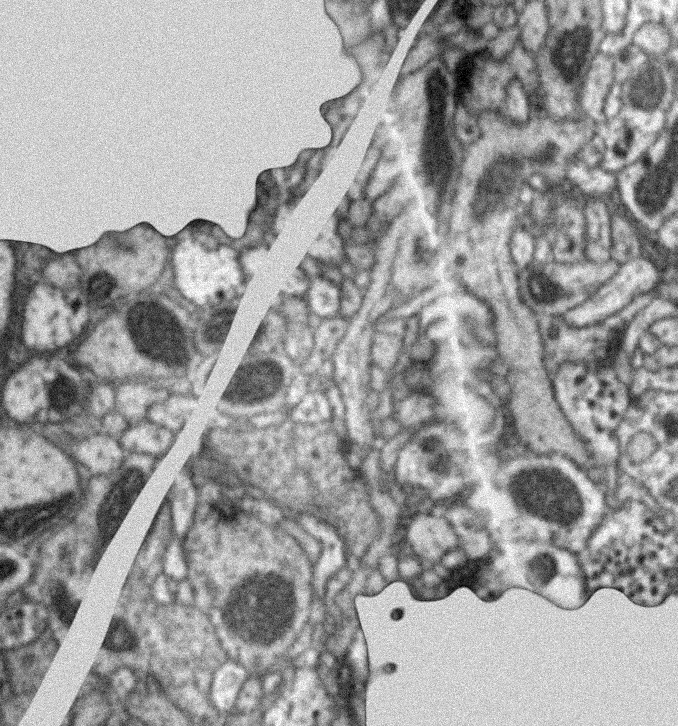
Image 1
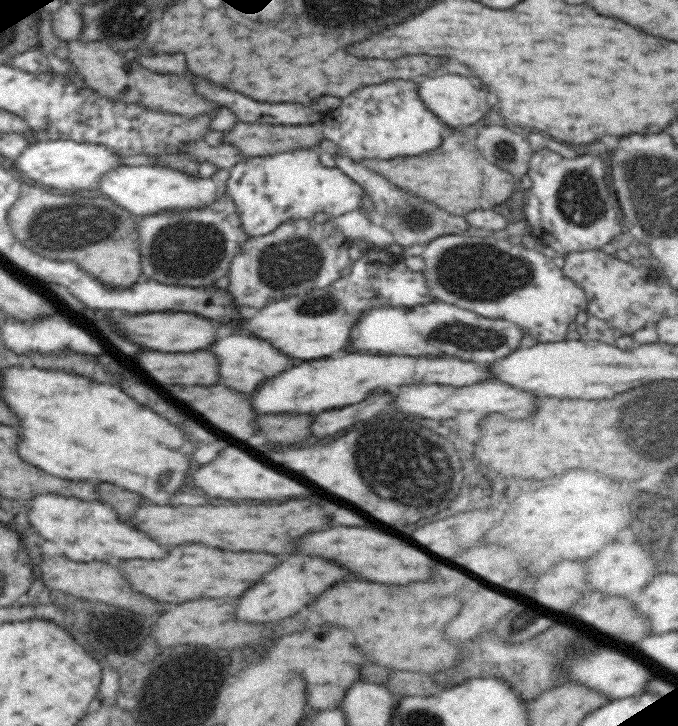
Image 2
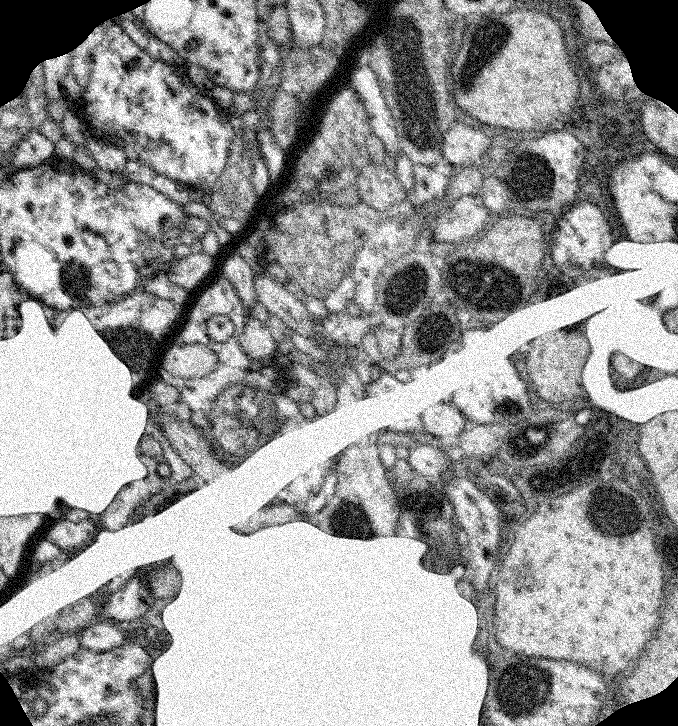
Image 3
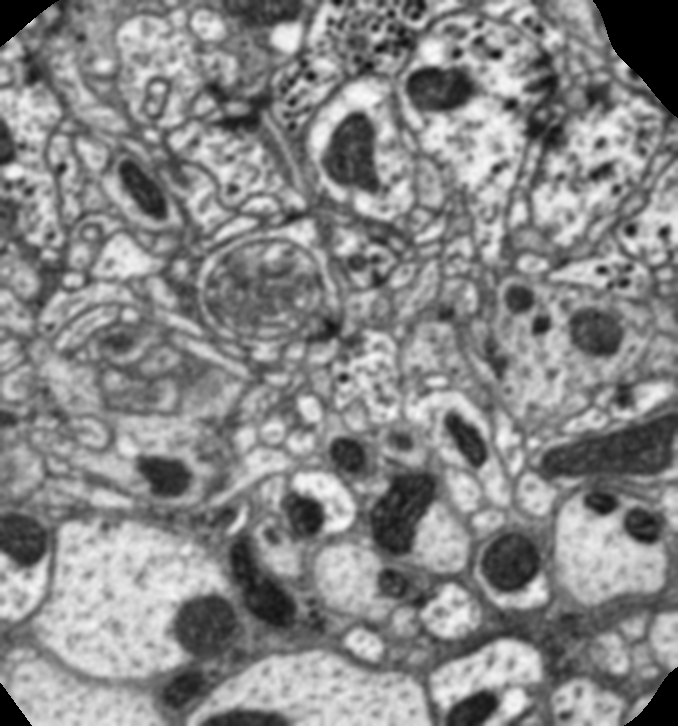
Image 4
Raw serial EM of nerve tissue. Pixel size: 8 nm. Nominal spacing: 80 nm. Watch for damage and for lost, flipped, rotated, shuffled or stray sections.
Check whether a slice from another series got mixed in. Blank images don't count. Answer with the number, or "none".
2

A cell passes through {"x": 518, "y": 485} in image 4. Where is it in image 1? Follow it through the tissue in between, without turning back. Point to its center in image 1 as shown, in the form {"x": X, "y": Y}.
{"x": 103, "y": 456}

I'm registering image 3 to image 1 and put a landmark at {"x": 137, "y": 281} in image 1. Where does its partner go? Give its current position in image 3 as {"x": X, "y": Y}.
{"x": 547, "y": 341}

